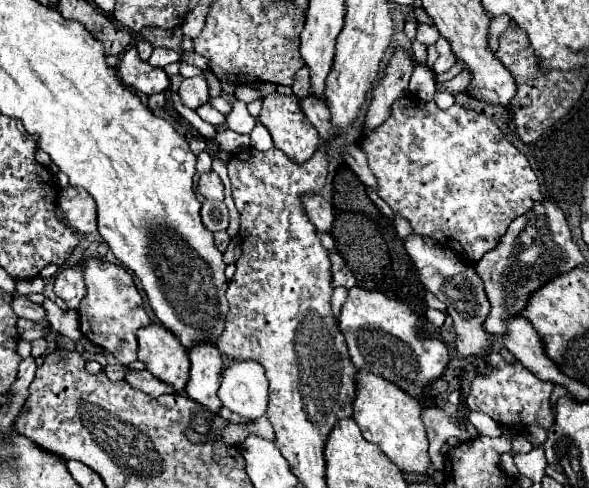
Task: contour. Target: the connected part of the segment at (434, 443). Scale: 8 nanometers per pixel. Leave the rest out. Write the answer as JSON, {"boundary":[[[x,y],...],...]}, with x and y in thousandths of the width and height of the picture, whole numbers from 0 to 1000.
{"boundary":[[[720,834],[716,838],[716,863],[728,902],[728,932],[733,932],[733,949],[737,949],[739,965],[754,963],[754,941],[750,939],[749,918],[759,908],[764,895],[778,895],[781,906],[798,900],[793,883],[783,879],[767,863],[761,863],[761,855],[754,850],[754,842],[747,842],[744,834]]]}

